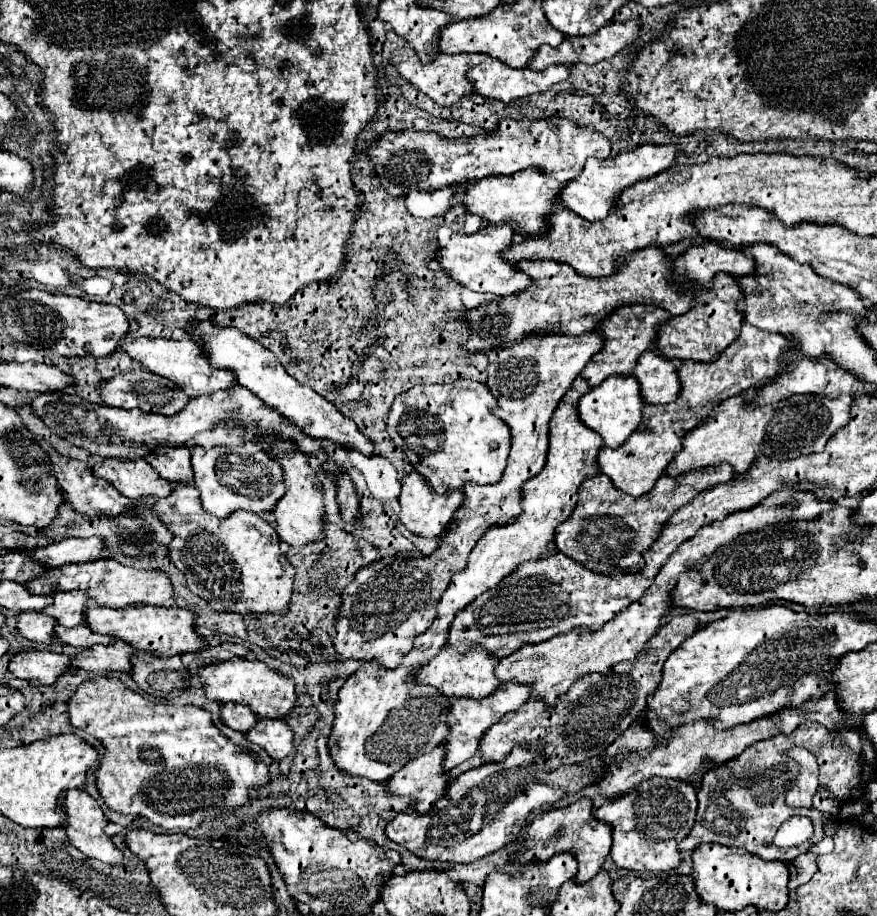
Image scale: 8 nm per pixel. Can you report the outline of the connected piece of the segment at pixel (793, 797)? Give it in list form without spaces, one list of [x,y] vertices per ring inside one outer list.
[[[792,748],[792,750],[788,750],[788,756],[794,758],[800,764],[802,772],[796,778],[794,786],[788,790],[786,804],[792,806],[792,808],[796,808],[796,806],[810,808],[812,794],[816,794],[816,790],[818,790],[818,764],[816,764],[816,758],[804,748]]]

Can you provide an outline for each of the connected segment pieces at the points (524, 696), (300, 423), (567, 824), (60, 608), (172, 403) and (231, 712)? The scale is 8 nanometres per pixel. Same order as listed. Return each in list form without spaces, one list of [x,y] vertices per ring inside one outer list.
[[[504,682],[494,694],[476,700],[476,698],[454,698],[452,706],[450,706],[450,714],[448,714],[448,722],[450,722],[450,734],[446,738],[446,758],[444,758],[444,766],[446,770],[456,768],[458,764],[462,764],[464,760],[468,760],[470,756],[476,754],[478,744],[482,740],[482,736],[486,734],[486,730],[496,724],[506,712],[518,710],[524,702],[528,702],[532,696],[532,686],[530,684],[518,684],[518,682]]]
[[[204,320],[204,322],[194,322],[192,324],[192,338],[196,340],[198,348],[202,354],[206,354],[210,366],[230,370],[238,384],[248,388],[252,394],[256,394],[266,406],[282,414],[282,418],[288,418],[294,422],[298,428],[302,428],[304,434],[314,436],[314,438],[326,438],[332,440],[344,448],[352,448],[356,452],[362,452],[364,456],[374,456],[374,446],[372,442],[360,434],[356,424],[342,416],[334,404],[324,400],[320,394],[316,394],[310,386],[300,384],[296,378],[292,378],[278,358],[266,350],[260,342],[248,338],[244,332],[238,328],[228,328],[228,326],[218,326],[214,320]]]
[[[580,798],[574,804],[568,804],[564,808],[556,808],[556,810],[550,810],[550,812],[544,812],[542,816],[538,816],[530,824],[530,828],[526,828],[526,842],[520,850],[518,860],[520,862],[548,860],[552,854],[572,850],[578,860],[576,882],[584,884],[590,878],[594,878],[596,872],[602,868],[602,864],[610,852],[610,846],[612,846],[612,826],[594,816],[594,806],[592,806],[590,798]]]
[[[78,590],[58,592],[54,594],[54,602],[46,606],[46,614],[56,618],[58,624],[74,628],[86,624],[86,608],[90,604],[90,596]]]
[[[126,370],[116,374],[110,380],[102,380],[98,386],[98,392],[102,396],[102,402],[108,406],[118,406],[124,410],[140,408],[142,412],[148,412],[148,414],[172,416],[188,404],[188,396],[178,386],[166,386],[166,384],[168,382],[162,376],[152,374],[148,370]]]
[[[226,702],[222,706],[220,718],[226,726],[230,726],[232,730],[238,730],[238,732],[250,730],[250,726],[254,726],[254,722],[258,720],[258,716],[250,710],[250,706],[234,704],[234,702]]]

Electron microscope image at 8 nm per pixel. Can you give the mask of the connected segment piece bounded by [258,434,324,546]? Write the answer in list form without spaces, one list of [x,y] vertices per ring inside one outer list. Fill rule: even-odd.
[[[266,434],[258,438],[258,446],[264,448],[280,466],[284,472],[284,486],[286,494],[276,502],[272,514],[276,518],[276,534],[282,542],[290,546],[304,546],[308,542],[314,542],[322,538],[322,516],[324,516],[324,504],[322,504],[322,484],[316,478],[316,472],[310,470],[308,456],[294,446],[294,442],[286,438],[274,438],[272,434]]]

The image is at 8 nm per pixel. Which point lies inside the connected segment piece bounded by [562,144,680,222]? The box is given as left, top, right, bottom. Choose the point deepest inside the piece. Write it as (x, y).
(595, 193)

